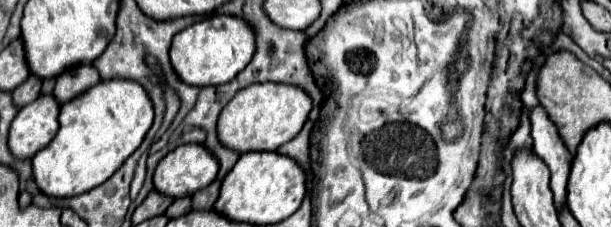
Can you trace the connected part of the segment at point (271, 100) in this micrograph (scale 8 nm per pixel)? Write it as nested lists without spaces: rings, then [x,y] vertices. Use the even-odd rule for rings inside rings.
[[[262,82],[246,86],[224,106],[224,114],[220,114],[218,134],[224,146],[234,148],[238,152],[252,150],[278,150],[282,144],[290,142],[306,124],[308,114],[312,112],[312,98],[306,90],[294,84],[280,82]]]

